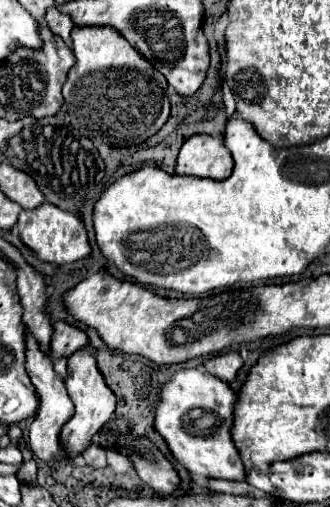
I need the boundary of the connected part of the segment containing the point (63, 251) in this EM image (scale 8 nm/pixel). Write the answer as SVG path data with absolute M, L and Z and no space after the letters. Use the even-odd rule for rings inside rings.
M43 202L35 210L23 210L17 226L19 226L19 238L23 240L23 244L27 248L31 248L35 252L35 256L43 262L63 266L63 264L83 260L91 254L91 246L89 246L87 232L85 232L81 218L77 214L73 214L69 210L61 210L49 202Z

